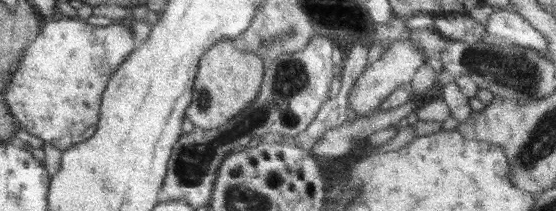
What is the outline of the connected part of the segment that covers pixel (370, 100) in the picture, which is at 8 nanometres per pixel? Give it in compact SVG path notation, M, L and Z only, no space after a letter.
M408 39L388 42L385 51L382 53L382 57L379 57L379 59L367 64L363 68L359 77L357 77L357 80L355 80L355 83L351 86L349 94L347 94L351 117L367 116L369 113L377 110L378 105L391 94L393 90L398 87L407 87L417 67L425 63L425 61L425 55L421 54Z

